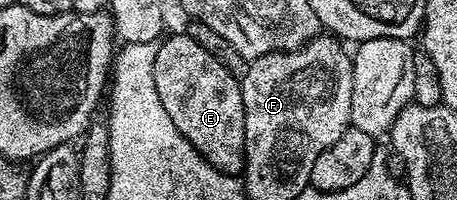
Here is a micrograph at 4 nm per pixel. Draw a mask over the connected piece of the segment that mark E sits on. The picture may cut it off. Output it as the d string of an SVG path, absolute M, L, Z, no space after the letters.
M178 31L173 37L165 36L156 45L154 55L154 87L166 115L174 119L174 127L199 151L212 166L223 173L240 175L244 172L244 144L246 143L246 111L242 103L241 80L235 78L227 67L211 54L210 51L196 43L184 31Z

